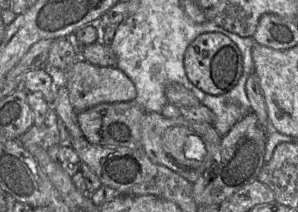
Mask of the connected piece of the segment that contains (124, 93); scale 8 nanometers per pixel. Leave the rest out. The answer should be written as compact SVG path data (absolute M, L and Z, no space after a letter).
M81 57L66 74L58 77L66 85L76 112L99 103L126 102L136 98L135 85L122 70L94 65Z

